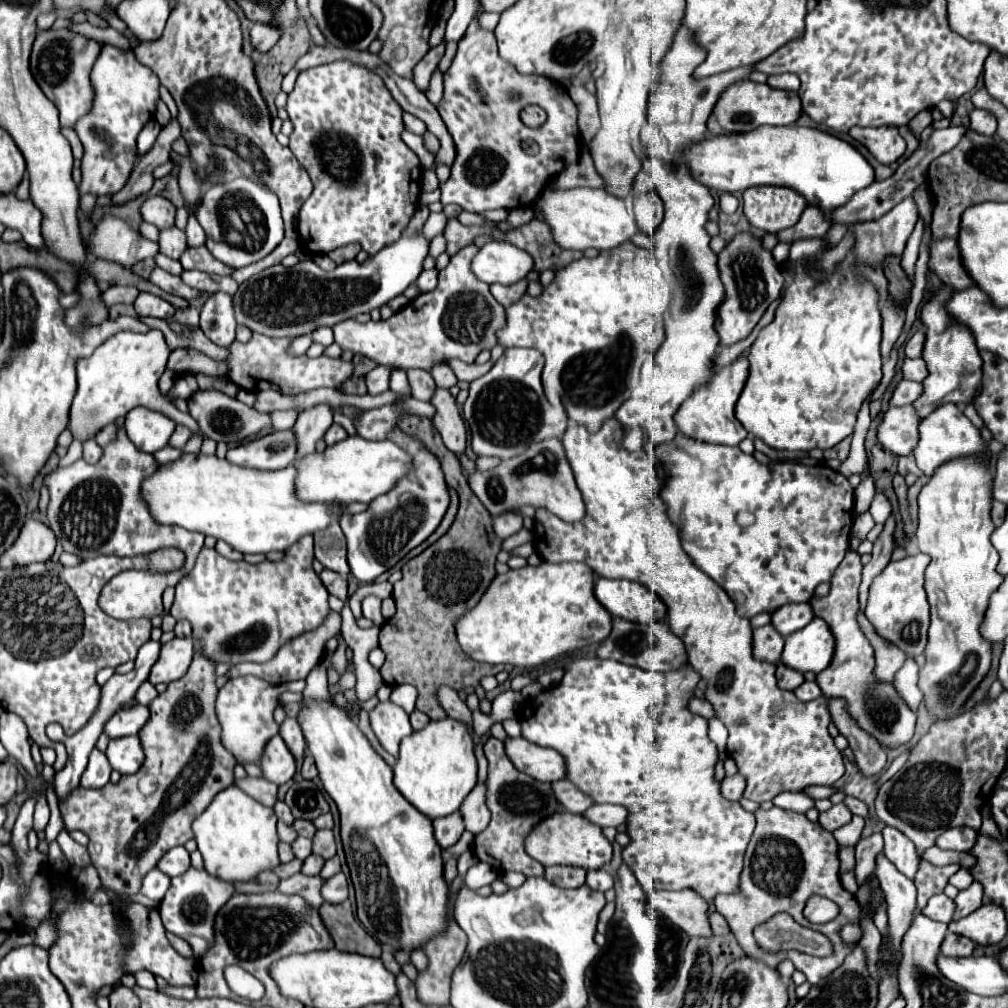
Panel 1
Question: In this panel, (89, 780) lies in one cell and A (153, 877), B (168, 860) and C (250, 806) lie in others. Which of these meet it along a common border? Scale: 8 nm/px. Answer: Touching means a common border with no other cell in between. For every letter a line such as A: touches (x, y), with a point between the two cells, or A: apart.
A: apart
B: apart
C: apart

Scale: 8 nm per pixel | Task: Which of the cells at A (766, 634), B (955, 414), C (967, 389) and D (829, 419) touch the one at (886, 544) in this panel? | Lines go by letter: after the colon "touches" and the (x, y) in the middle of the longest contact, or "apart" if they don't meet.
A: apart
B: apart
C: apart
D: apart

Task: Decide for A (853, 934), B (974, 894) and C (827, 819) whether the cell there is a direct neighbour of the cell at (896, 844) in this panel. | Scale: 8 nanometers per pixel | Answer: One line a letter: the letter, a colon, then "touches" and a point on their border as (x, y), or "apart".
A: apart
B: apart
C: apart

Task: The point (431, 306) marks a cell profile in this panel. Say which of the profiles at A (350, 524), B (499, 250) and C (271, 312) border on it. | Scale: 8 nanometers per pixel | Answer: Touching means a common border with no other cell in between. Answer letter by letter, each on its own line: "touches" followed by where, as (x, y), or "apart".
A: apart
B: touches (473, 272)
C: touches (343, 320)

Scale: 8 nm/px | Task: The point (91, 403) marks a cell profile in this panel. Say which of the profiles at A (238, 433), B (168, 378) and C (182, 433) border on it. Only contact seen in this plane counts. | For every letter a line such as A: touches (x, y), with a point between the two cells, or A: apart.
A: touches (196, 422)
B: touches (158, 385)
C: touches (187, 426)

